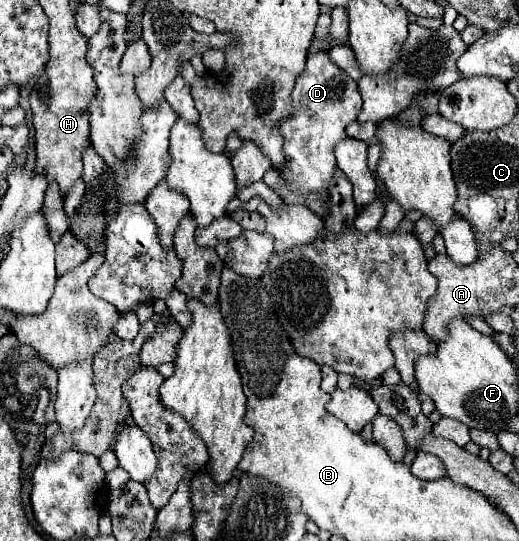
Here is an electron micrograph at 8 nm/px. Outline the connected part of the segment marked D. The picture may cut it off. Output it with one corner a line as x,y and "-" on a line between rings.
317,51
307,57
307,67
293,89
295,113
281,123
287,169
281,169
279,173
287,181
287,187
279,191
279,197
285,203
303,203
307,193
329,189
335,171
335,143
347,137
345,127
357,119
361,105
357,81
345,75
345,71
331,61
327,51

